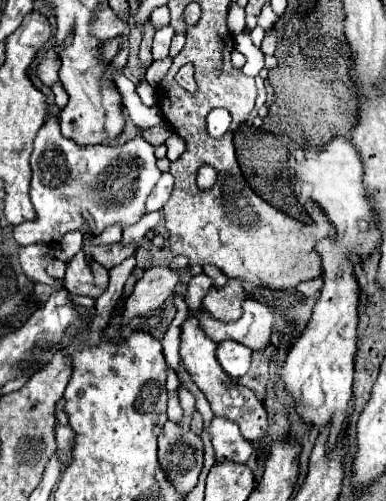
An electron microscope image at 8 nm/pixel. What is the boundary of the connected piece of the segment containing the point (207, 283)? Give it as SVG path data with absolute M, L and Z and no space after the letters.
M204 273L192 277L190 283L188 283L188 293L186 293L186 303L188 303L188 307L192 307L192 309L202 307L202 299L204 299L204 295L208 293L210 287L212 287L212 281L210 281L210 277L206 277Z

